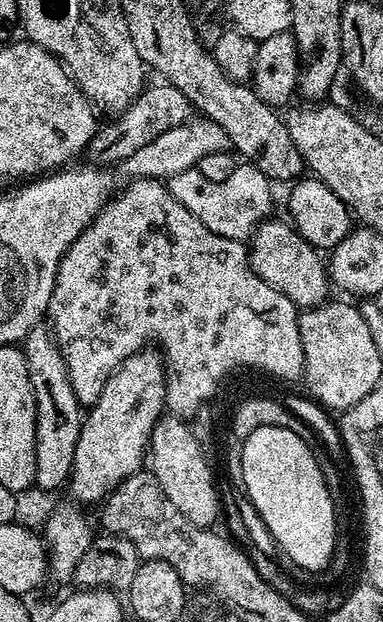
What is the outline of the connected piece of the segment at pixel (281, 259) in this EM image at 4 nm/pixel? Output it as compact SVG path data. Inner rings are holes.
M265 219L257 226L249 243L249 258L256 275L270 288L278 288L298 308L324 305L329 297L330 275L321 253L312 246L291 223ZM328 294L328 295L327 295Z

